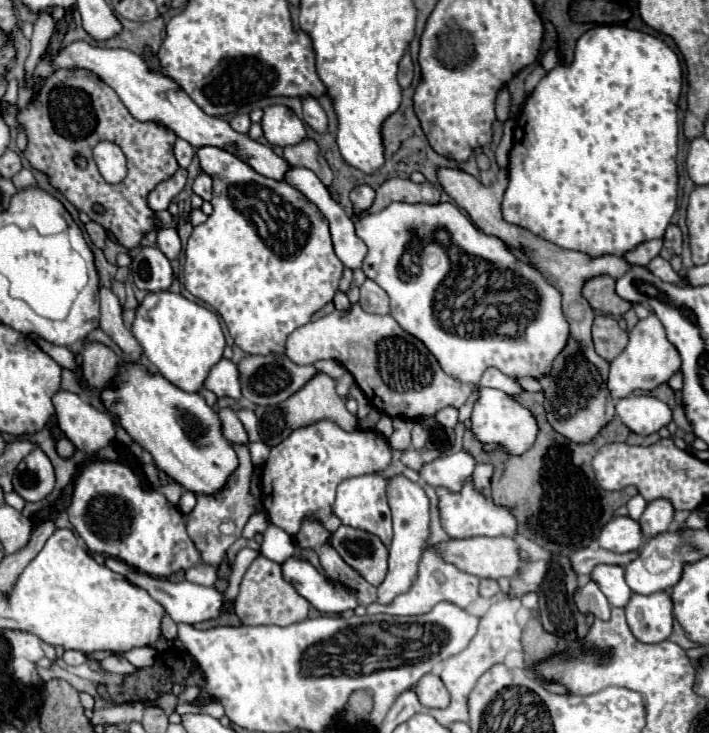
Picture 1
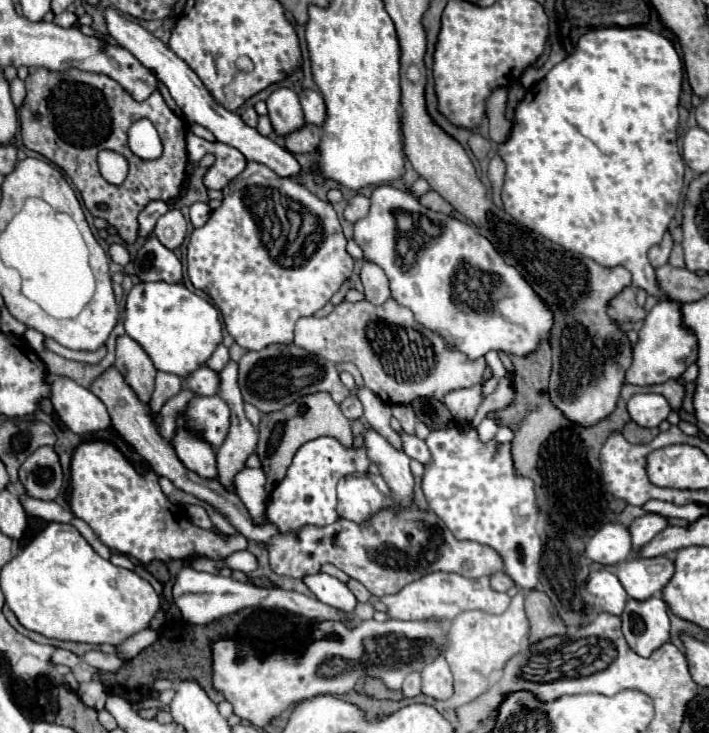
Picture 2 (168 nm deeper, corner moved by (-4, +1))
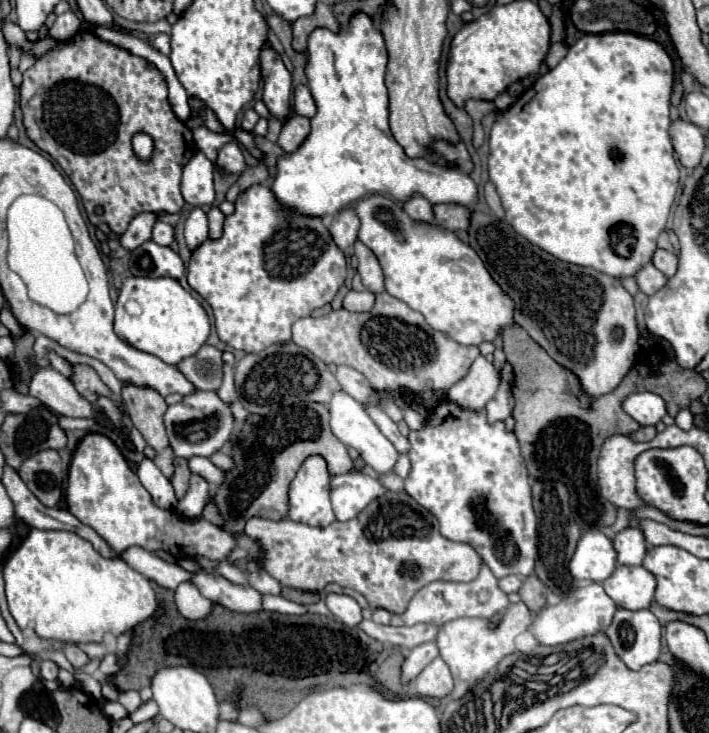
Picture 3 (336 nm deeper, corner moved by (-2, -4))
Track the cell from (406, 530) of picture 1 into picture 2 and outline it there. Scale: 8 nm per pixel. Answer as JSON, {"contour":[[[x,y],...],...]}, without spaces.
{"contour":[[[363,421],[363,447],[367,449],[369,459],[379,467],[383,479],[391,491],[399,497],[403,507],[413,505],[413,475],[409,471],[409,457],[395,449],[383,435],[379,435],[369,423]]]}

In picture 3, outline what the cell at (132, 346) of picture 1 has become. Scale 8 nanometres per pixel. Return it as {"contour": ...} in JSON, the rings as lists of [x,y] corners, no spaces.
{"contour":[[[123,384],[121,396],[127,404],[127,414],[133,426],[143,434],[147,444],[159,452],[159,456],[155,458],[157,468],[169,478],[173,474],[173,452],[169,448],[163,424],[163,414],[167,410],[163,396],[149,386],[135,384]]]}

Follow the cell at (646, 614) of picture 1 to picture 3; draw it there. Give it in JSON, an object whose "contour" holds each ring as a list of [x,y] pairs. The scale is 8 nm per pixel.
{"contour":[[[619,608],[613,616],[611,626],[605,630],[605,634],[609,636],[617,656],[631,668],[631,670],[639,670],[645,664],[651,664],[653,660],[659,658],[661,652],[661,624],[657,620],[657,616],[651,610],[625,610]]]}

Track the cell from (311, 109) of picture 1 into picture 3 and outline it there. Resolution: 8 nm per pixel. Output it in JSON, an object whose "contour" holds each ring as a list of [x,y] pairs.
{"contour":[[[297,86],[297,88],[295,88],[293,110],[295,110],[295,114],[305,116],[305,118],[313,118],[313,116],[315,116],[317,106],[315,106],[313,96],[311,96],[311,92],[309,92],[307,86]]]}

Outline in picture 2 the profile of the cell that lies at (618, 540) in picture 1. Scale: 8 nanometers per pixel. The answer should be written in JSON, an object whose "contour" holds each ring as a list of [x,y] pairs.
{"contour":[[[605,523],[587,543],[585,555],[593,563],[617,565],[625,561],[631,553],[629,529],[619,523]]]}

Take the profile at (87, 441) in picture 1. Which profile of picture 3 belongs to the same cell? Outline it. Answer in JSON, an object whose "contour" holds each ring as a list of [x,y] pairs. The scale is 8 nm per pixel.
{"contour":[[[37,364],[29,394],[39,398],[47,408],[69,418],[93,418],[93,404],[77,392],[73,382],[45,364]]]}

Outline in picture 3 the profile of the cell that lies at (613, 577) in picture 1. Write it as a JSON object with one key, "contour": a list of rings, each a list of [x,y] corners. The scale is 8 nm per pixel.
{"contour":[[[599,582],[575,588],[567,598],[563,598],[557,606],[545,606],[535,622],[531,624],[531,632],[535,638],[545,644],[545,646],[555,646],[555,644],[567,644],[569,640],[577,640],[581,636],[591,636],[593,632],[605,630],[615,614],[617,606],[615,602],[607,596],[603,586]]]}

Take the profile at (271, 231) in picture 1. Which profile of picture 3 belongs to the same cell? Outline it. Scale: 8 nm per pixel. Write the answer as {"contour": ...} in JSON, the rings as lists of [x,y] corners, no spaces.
{"contour":[[[253,184],[253,186],[249,186],[245,192],[241,192],[241,194],[237,196],[237,200],[235,200],[235,212],[233,212],[231,216],[225,216],[225,222],[223,222],[223,236],[217,238],[217,240],[207,238],[201,246],[197,246],[197,248],[191,252],[189,270],[187,270],[187,282],[189,282],[189,286],[191,286],[195,292],[199,292],[199,294],[211,304],[211,308],[213,308],[213,316],[215,316],[215,326],[217,326],[219,338],[221,338],[225,344],[229,344],[231,348],[243,350],[243,352],[261,352],[261,350],[265,350],[265,348],[271,346],[271,344],[289,342],[289,340],[291,340],[291,326],[293,326],[293,322],[299,320],[299,318],[309,316],[315,308],[321,308],[321,306],[329,304],[329,302],[335,298],[335,294],[337,294],[337,290],[341,288],[341,284],[345,282],[345,278],[347,278],[347,260],[345,260],[345,254],[343,254],[343,252],[339,250],[339,246],[333,242],[333,238],[331,238],[329,230],[325,228],[323,220],[317,218],[317,216],[299,214],[299,212],[295,212],[293,208],[283,206],[283,204],[275,198],[271,186],[267,186],[267,184]]]}

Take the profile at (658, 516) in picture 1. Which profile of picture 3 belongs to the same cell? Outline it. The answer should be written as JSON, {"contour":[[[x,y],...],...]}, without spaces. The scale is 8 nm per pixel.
{"contour":[[[625,528],[613,538],[613,546],[617,548],[617,562],[625,566],[643,564],[647,546],[641,528]]]}

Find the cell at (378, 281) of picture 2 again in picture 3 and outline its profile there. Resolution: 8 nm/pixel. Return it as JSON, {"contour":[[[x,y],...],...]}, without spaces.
{"contour":[[[359,240],[355,242],[355,256],[359,260],[357,264],[357,272],[365,284],[367,290],[371,290],[373,294],[381,294],[385,292],[385,284],[383,284],[383,270],[379,266],[379,260],[375,258],[375,254],[361,244]]]}

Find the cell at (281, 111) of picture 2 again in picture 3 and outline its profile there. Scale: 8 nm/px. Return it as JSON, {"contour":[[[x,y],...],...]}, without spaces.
{"contour":[[[267,44],[261,52],[261,70],[263,70],[263,102],[269,108],[271,116],[279,120],[287,120],[291,110],[291,74],[283,66],[279,54]]]}

